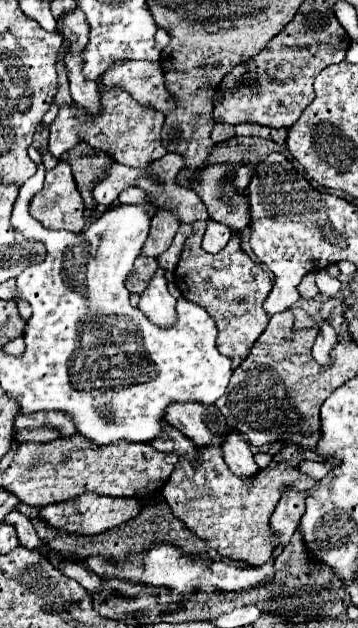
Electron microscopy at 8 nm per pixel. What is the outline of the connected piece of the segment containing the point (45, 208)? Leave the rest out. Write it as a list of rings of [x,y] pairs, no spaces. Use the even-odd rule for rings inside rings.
[[[58,162],[56,168],[46,170],[46,180],[42,190],[34,196],[32,204],[30,204],[30,214],[44,226],[50,230],[70,230],[70,232],[82,232],[86,226],[84,220],[84,202],[82,196],[76,188],[72,170],[68,162]]]

